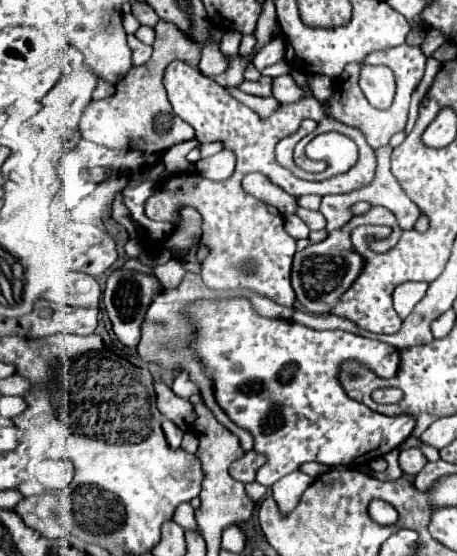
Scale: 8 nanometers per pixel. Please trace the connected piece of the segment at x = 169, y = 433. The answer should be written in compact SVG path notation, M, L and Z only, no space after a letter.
M164 420L164 422L162 422L162 428L164 428L164 434L166 434L168 446L170 446L170 448L178 448L180 442L182 442L184 432L182 432L176 424L172 424L170 420Z

